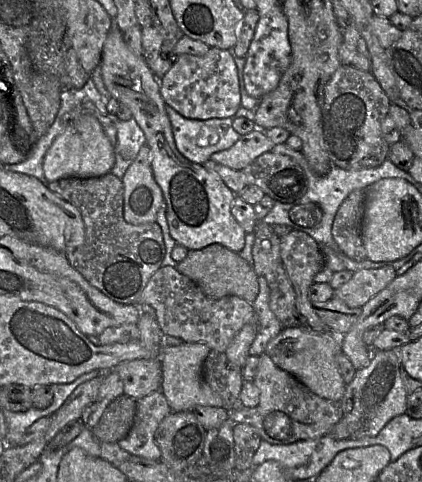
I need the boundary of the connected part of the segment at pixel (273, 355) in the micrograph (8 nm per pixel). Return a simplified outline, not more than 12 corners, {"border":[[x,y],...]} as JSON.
{"border":[[284,328],[265,353],[316,395],[347,386],[330,330]]}

